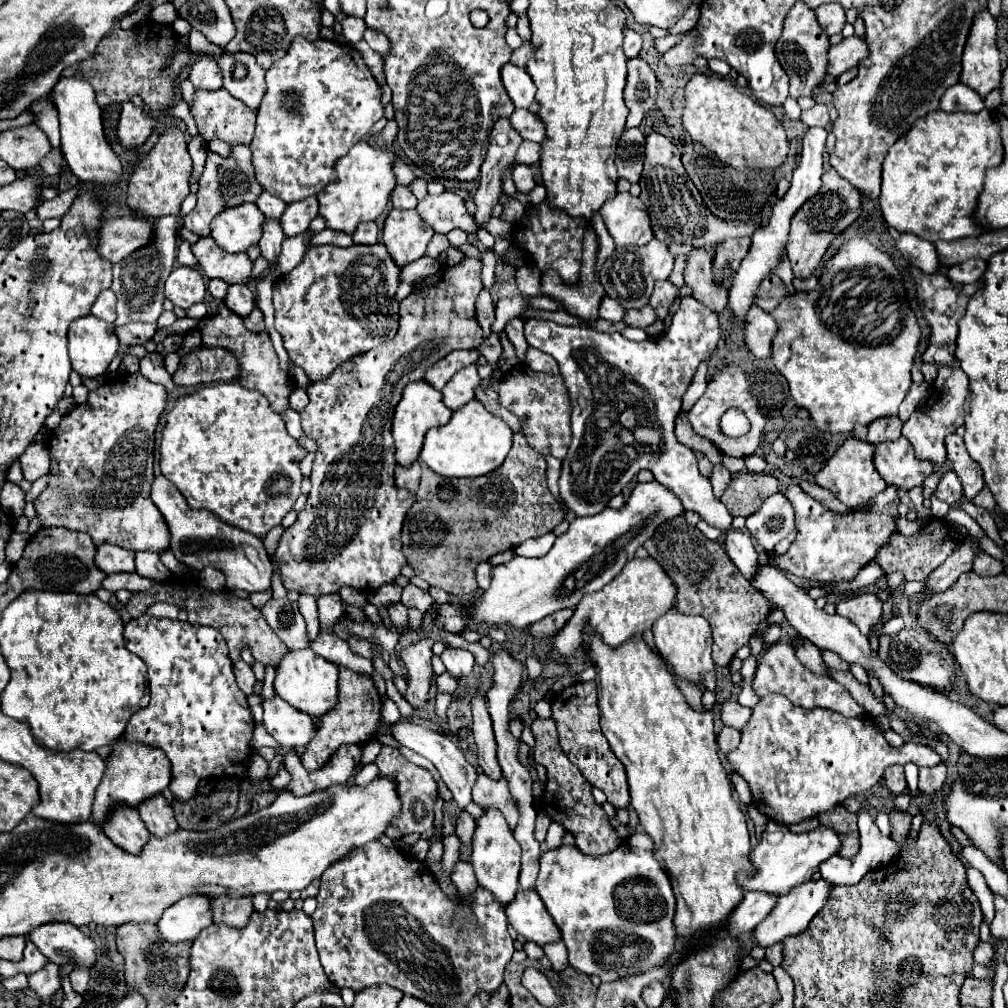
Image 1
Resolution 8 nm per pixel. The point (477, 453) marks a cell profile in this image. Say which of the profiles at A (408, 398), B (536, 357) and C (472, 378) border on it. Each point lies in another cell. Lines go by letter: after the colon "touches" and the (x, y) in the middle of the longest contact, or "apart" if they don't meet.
A: touches (428, 430)
B: apart
C: touches (464, 404)

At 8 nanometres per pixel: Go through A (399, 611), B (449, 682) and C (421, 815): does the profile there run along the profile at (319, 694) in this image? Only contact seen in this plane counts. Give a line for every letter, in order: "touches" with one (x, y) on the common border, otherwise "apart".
A: apart
B: apart
C: apart

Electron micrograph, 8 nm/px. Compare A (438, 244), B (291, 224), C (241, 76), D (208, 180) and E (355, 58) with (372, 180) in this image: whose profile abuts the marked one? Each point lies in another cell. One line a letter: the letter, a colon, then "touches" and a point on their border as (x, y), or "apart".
A: apart
B: touches (318, 204)
C: apart
D: apart
E: touches (335, 163)

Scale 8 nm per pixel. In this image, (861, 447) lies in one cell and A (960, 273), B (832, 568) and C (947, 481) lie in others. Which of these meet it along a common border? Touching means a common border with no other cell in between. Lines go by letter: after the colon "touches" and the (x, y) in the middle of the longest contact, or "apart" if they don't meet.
A: apart
B: touches (879, 493)
C: apart

